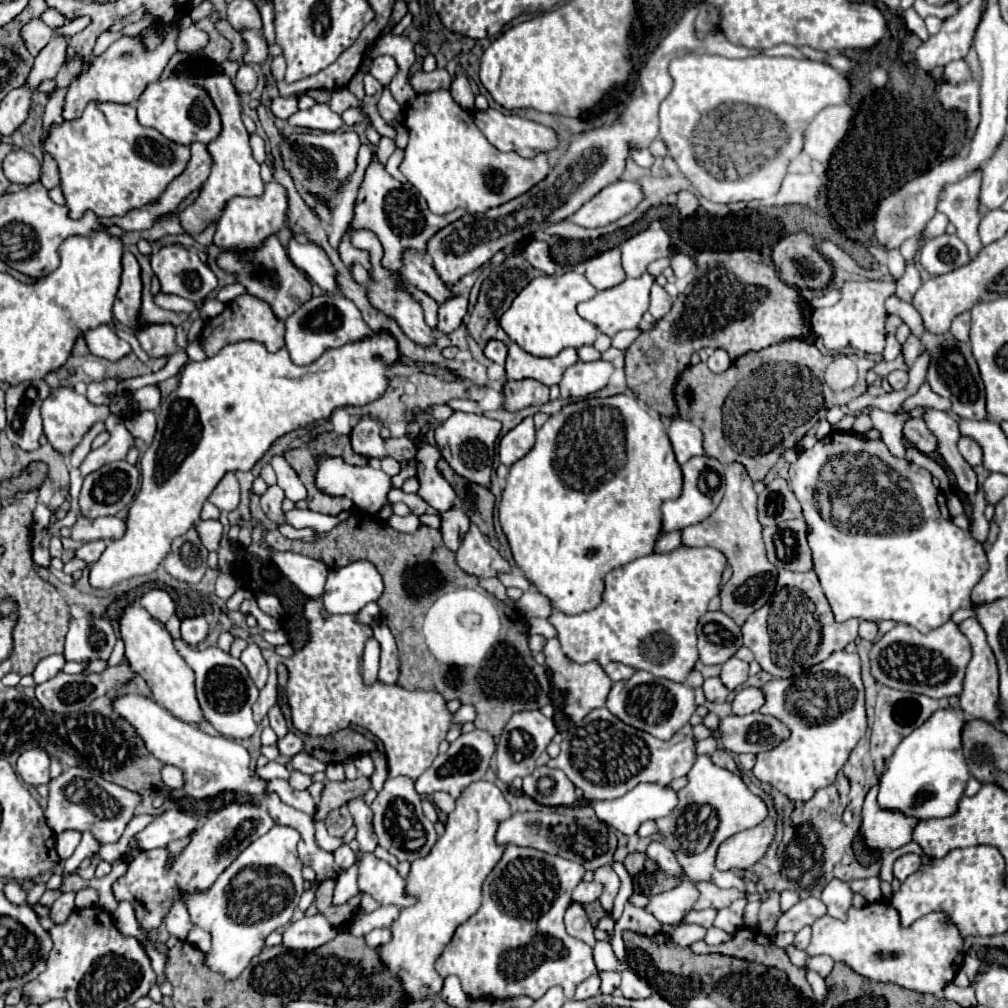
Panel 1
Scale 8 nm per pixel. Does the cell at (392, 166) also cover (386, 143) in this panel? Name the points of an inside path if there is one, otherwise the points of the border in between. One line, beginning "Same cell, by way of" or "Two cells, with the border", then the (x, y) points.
Two cells, with the border (385, 166), (387, 164), (389, 157), (393, 155), (395, 149), (397, 148)

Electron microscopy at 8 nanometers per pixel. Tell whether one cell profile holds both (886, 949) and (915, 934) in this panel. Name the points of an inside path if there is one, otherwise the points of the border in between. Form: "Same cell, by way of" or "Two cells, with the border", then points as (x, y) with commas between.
Same cell, by way of (901, 943)

